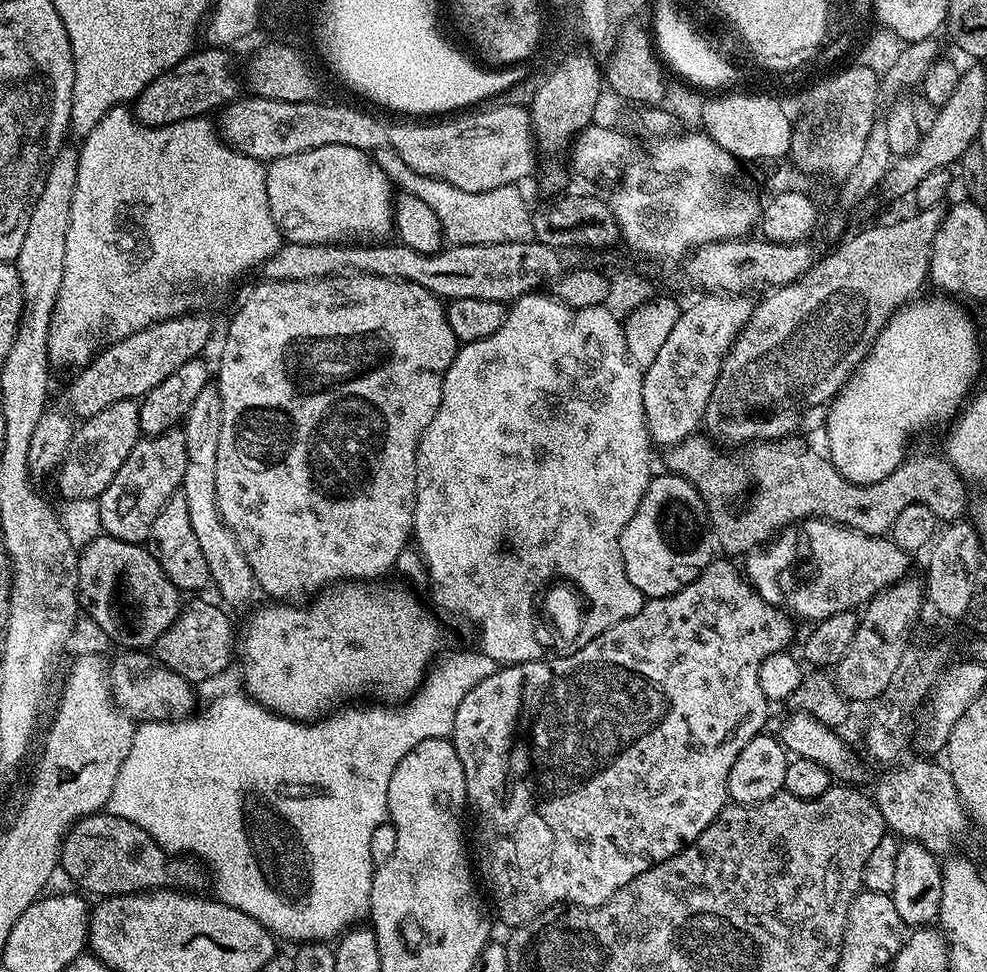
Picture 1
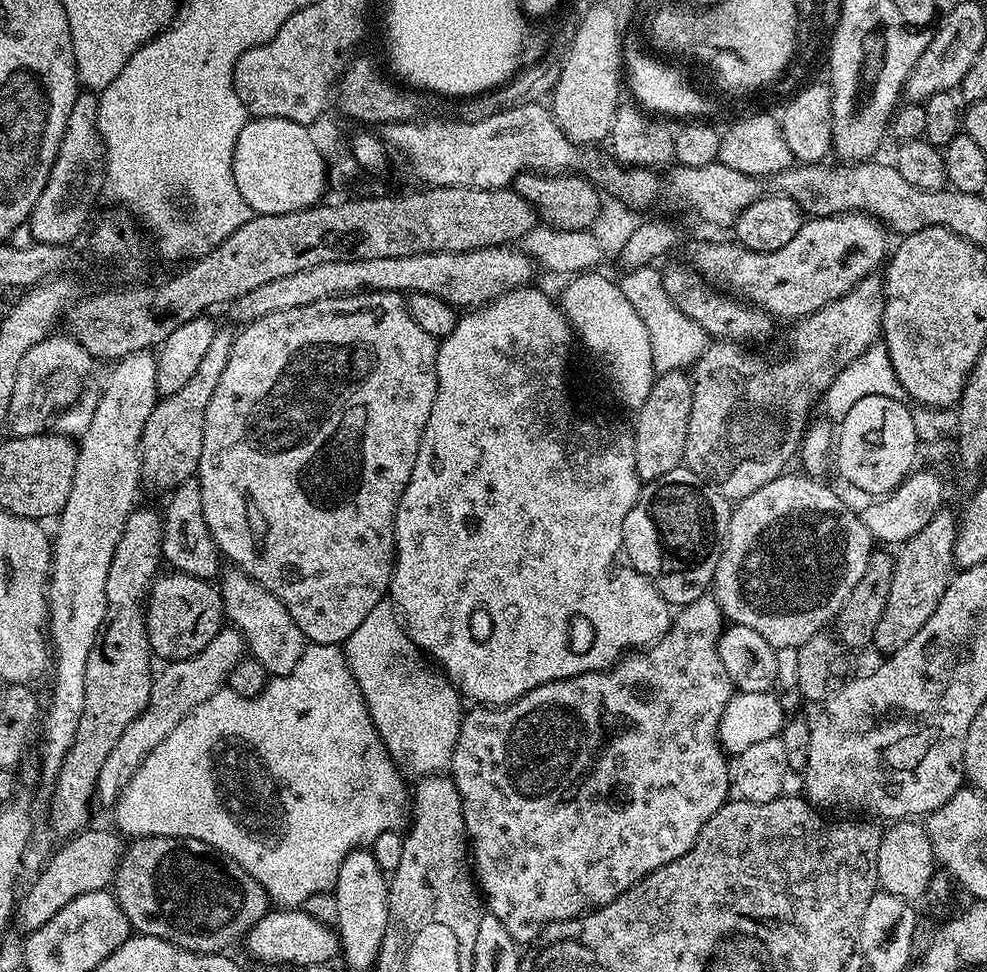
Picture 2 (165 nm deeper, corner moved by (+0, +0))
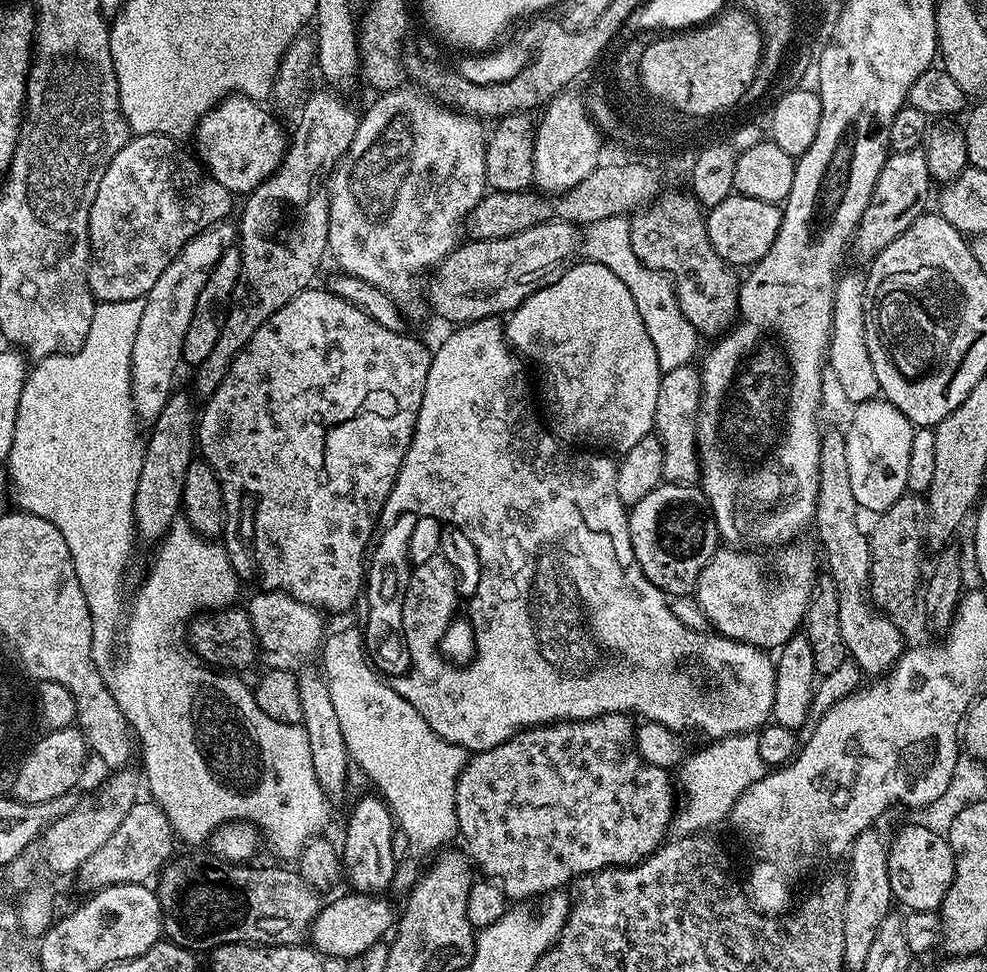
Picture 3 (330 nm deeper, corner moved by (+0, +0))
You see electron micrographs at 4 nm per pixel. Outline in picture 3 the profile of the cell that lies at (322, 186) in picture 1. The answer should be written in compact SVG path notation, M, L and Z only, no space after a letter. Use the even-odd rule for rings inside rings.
M233 94L220 101L200 119L194 133L195 140L195 155L202 161L208 175L233 194L247 194L254 191L267 176L273 176L279 168L286 151L286 128L284 132L283 126L257 101L248 96Z

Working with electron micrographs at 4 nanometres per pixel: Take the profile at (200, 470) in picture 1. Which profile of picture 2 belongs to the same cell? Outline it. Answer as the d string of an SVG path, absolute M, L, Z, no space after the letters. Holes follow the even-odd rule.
M225 571L224 581L222 576L218 584L227 623L244 635L247 655L257 660L269 677L291 677L306 656L306 641L302 630L298 630L294 618L290 618L290 610L286 610L286 606L282 606L280 599L270 594L270 590L252 580L245 572L231 571Z

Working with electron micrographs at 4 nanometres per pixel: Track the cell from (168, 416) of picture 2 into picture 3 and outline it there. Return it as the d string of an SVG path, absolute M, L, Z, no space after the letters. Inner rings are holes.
M325 90L326 92L316 92L307 97L303 101L302 107L299 109L300 121L296 124L296 129L291 129L290 143L287 145L284 153L284 158L280 163L273 176L267 176L263 182L260 183L256 189L247 193L244 204L244 209L240 212L240 220L238 219L238 247L240 250L240 273L238 274L238 282L234 286L234 294L232 295L232 302L228 306L228 313L226 314L226 322L222 322L222 334L218 334L218 342L214 342L214 350L210 350L210 358L206 358L206 362L202 362L196 369L196 392L195 395L201 398L207 398L214 394L214 390L222 382L222 378L226 378L226 374L230 370L230 366L234 362L234 358L244 349L250 342L250 338L254 338L254 330L258 330L258 326L262 326L262 322L266 322L275 312L282 310L282 306L286 306L286 302L290 302L297 296L298 293L303 292L305 288L313 283L312 280L316 276L316 271L320 268L320 263L323 262L324 256L326 260L326 253L328 252L328 185L326 183L326 173L331 174L335 172L337 164L341 158L344 157L344 151L350 146L350 142L354 142L354 134L356 127L360 125L360 116L355 112L350 105L347 104L343 95L337 94L332 90Z

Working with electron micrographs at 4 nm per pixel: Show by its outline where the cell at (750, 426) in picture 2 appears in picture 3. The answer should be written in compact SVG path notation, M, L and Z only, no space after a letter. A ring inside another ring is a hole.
M678 366L678 370L663 373L658 386L658 406L654 410L654 434L662 446L662 470L665 481L683 484L697 479L696 414L699 411L699 371L692 366Z

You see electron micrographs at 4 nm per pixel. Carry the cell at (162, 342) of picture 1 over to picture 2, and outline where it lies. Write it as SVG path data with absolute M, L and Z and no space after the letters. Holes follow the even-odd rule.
M516 246L479 248L473 252L431 252L406 258L318 262L318 266L298 270L298 274L286 274L286 278L262 282L262 286L250 290L250 294L242 294L242 298L233 300L230 311L237 325L243 326L253 324L258 318L266 318L266 314L278 314L278 310L310 306L310 302L350 296L354 292L421 292L434 294L457 310L475 310L491 300L497 300L504 292L531 285L532 267L532 257Z

